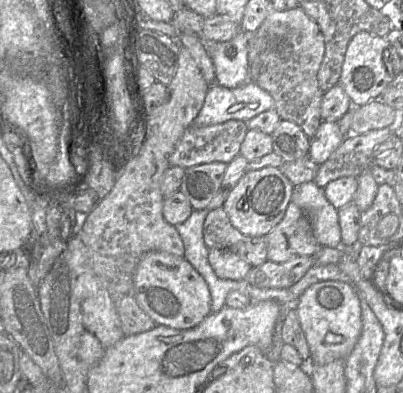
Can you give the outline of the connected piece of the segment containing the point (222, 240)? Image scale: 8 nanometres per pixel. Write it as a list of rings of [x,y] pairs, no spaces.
[[[222,207],[210,211],[203,224],[203,239],[207,248],[222,249],[239,255],[252,267],[267,261],[265,236],[250,237],[243,235],[230,223]]]

